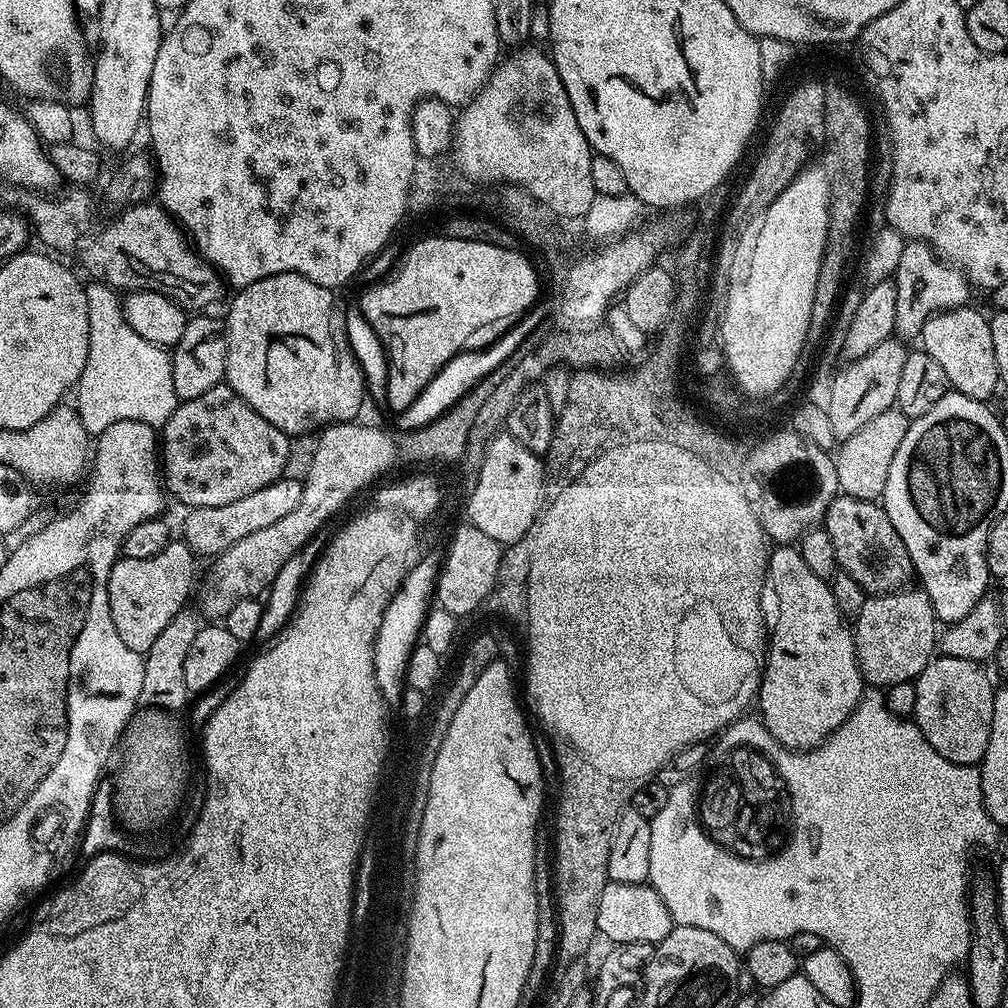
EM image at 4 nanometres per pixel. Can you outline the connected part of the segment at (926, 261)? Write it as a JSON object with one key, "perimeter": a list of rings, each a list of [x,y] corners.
{"perimeter":[[[909,240],[905,243],[902,262],[898,262],[894,273],[894,283],[898,296],[894,312],[898,312],[898,306],[900,312],[904,310],[904,314],[900,314],[900,324],[904,324],[906,328],[916,328],[920,324],[920,320],[916,320],[918,310],[922,318],[929,319],[936,312],[944,312],[948,308],[962,308],[969,303],[970,285],[964,273],[947,260],[941,260],[936,251],[929,244],[923,244],[921,240]]]}

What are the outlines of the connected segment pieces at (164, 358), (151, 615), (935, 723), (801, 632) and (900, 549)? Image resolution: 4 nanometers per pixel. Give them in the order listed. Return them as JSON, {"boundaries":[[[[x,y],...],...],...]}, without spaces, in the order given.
{"boundaries":[[[[88,282],[84,284],[84,290],[86,305],[89,307],[89,354],[80,380],[74,387],[74,407],[80,415],[82,426],[88,431],[89,437],[95,438],[119,420],[137,420],[153,426],[164,425],[170,414],[174,414],[178,403],[171,355],[161,345],[151,344],[149,340],[142,338],[124,321],[117,293],[113,289],[106,287],[104,283]]],[[[173,539],[172,543],[166,546],[166,550],[162,550],[162,554],[154,554],[154,558],[120,558],[110,570],[110,578],[108,579],[108,601],[110,602],[110,618],[114,622],[114,630],[118,630],[118,638],[122,638],[122,642],[126,642],[126,646],[130,646],[130,650],[145,654],[158,639],[158,634],[162,634],[162,630],[166,630],[166,626],[170,626],[172,620],[177,619],[184,608],[184,603],[188,600],[188,595],[192,592],[192,575],[196,572],[197,557],[188,549],[183,539]]],[[[937,655],[922,670],[922,674],[917,676],[914,685],[916,688],[916,706],[914,711],[914,722],[922,730],[922,734],[926,738],[926,742],[930,742],[930,746],[934,746],[934,750],[938,750],[938,754],[942,754],[942,758],[946,758],[955,764],[979,765],[986,754],[986,742],[990,742],[990,718],[994,718],[994,684],[988,681],[988,676],[983,672],[981,665],[975,660],[967,660],[966,658],[954,658],[953,656]]],[[[776,546],[771,549],[772,561],[768,563],[768,568],[772,571],[772,581],[776,583],[776,592],[780,592],[780,628],[776,628],[776,632],[770,637],[766,644],[766,659],[762,664],[762,675],[760,678],[760,687],[758,689],[758,704],[760,700],[759,719],[764,721],[766,730],[774,737],[783,748],[793,750],[807,750],[817,748],[823,740],[828,739],[833,732],[837,732],[842,726],[842,722],[846,722],[846,718],[850,718],[850,714],[859,706],[861,700],[864,699],[866,685],[864,676],[860,673],[860,667],[856,661],[856,644],[852,640],[853,629],[846,625],[846,618],[838,610],[838,602],[834,602],[834,594],[832,593],[832,585],[827,580],[818,578],[818,574],[814,574],[814,570],[810,570],[810,566],[806,566],[806,562],[802,562],[802,554],[799,547],[796,546]]],[[[837,494],[830,502],[822,527],[830,534],[830,542],[834,542],[839,571],[850,574],[850,578],[854,578],[854,582],[858,582],[865,593],[895,592],[911,581],[908,579],[913,579],[914,569],[910,554],[902,538],[898,538],[894,522],[890,522],[877,501]]]]}

